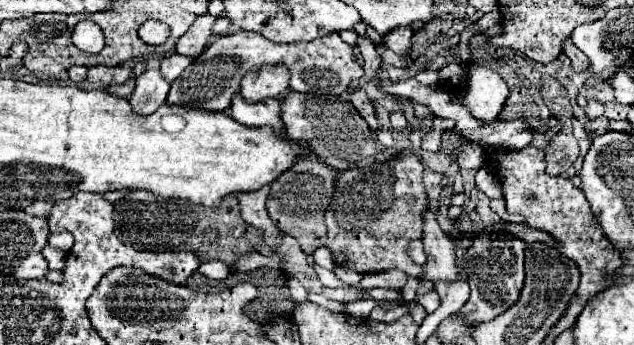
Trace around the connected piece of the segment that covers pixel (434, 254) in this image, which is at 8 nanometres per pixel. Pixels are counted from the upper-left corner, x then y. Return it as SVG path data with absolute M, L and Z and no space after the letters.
M436 200L436 204L428 204L426 212L424 212L424 224L422 224L422 242L424 242L424 252L428 256L426 268L424 268L424 278L438 282L438 280L458 280L458 266L456 266L456 254L454 254L454 242L444 234L444 230L438 226L436 220L436 208L440 206L440 202Z

